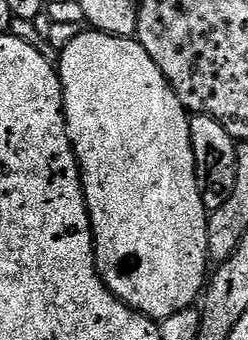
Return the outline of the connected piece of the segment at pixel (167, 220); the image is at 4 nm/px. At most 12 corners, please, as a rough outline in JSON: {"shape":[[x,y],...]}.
{"shape":[[137,39],[56,60],[94,263],[155,322],[208,283],[190,116]]}

